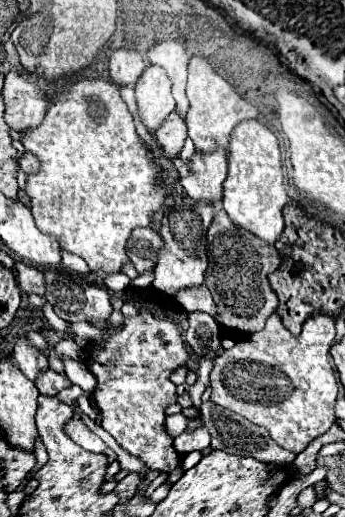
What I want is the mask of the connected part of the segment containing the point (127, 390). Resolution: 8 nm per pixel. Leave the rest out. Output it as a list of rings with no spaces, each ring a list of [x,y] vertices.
[[[139,311],[135,317],[125,319],[121,331],[109,329],[107,321],[89,321],[97,327],[105,329],[105,341],[101,345],[89,343],[83,351],[85,361],[89,365],[89,371],[97,377],[97,387],[93,391],[93,401],[97,409],[101,411],[101,427],[113,435],[113,439],[131,455],[139,457],[149,469],[159,469],[169,473],[169,483],[175,483],[181,475],[183,469],[179,467],[179,453],[173,449],[173,439],[165,433],[165,407],[171,403],[177,403],[177,391],[175,385],[171,383],[169,375],[173,369],[183,367],[187,363],[187,349],[181,339],[181,327],[173,321],[167,319],[155,319],[149,311]]]

